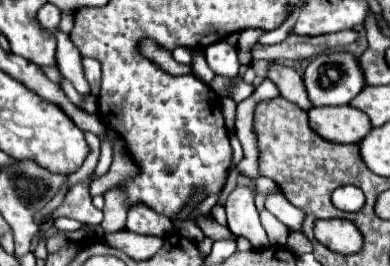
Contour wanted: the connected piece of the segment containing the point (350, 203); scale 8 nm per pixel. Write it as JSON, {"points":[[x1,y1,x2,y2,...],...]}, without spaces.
{"points":[[353,185,339,187,332,193,331,199,334,206,344,212,356,212,365,203,362,190]]}

